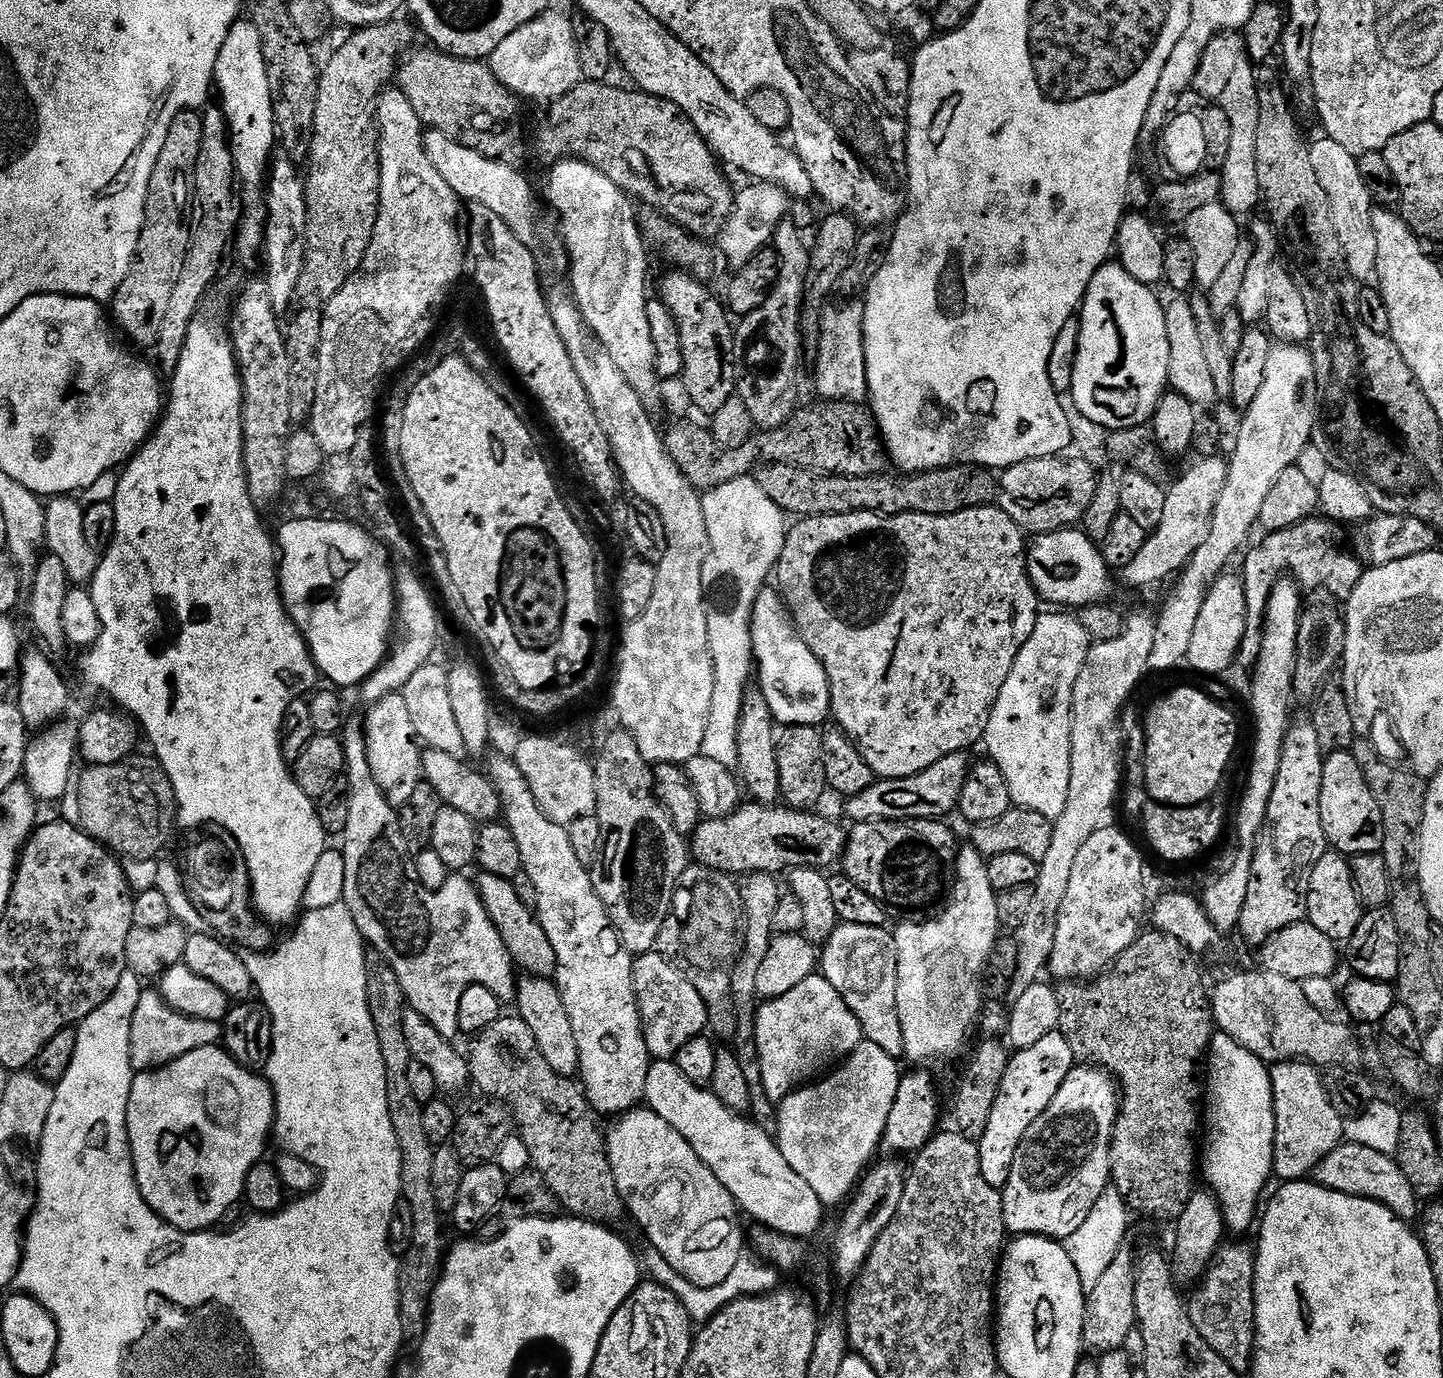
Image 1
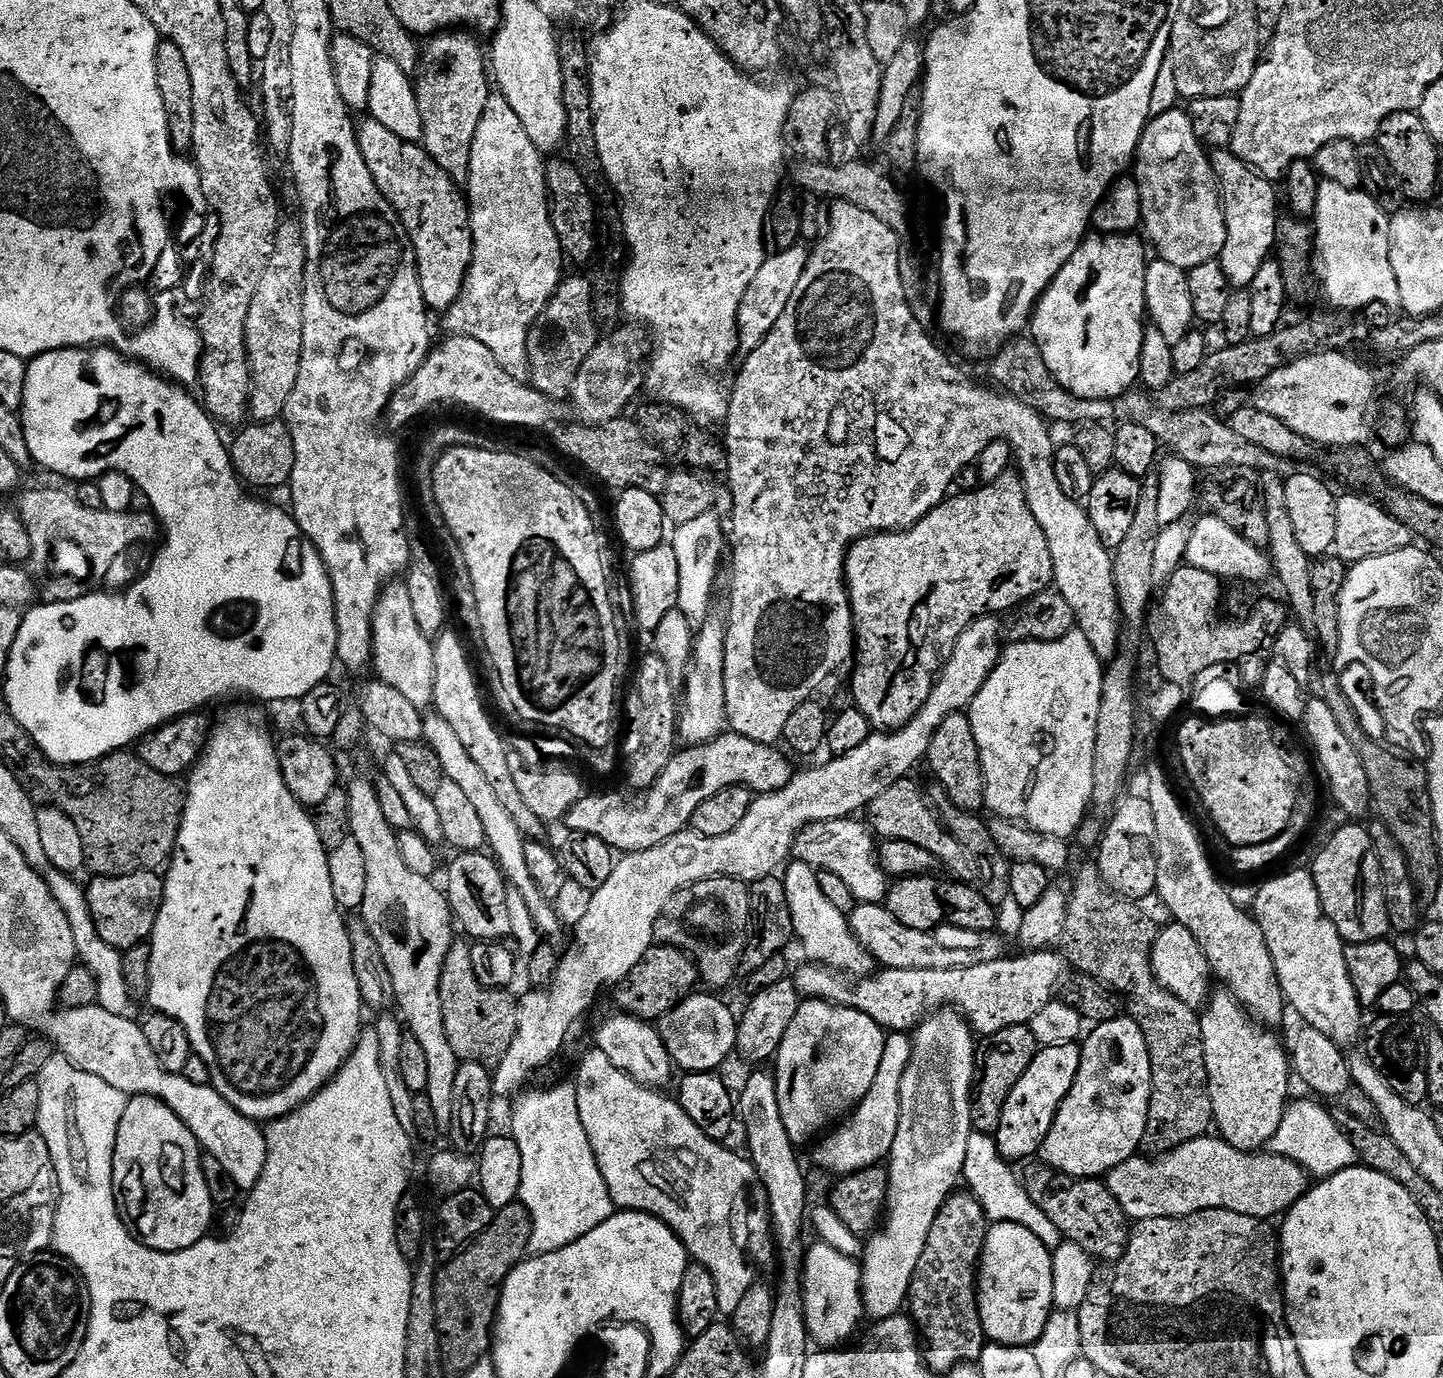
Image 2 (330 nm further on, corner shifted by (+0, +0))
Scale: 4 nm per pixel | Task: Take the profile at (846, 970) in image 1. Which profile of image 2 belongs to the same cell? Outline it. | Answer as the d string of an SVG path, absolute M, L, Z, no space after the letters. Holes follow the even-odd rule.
M799 862L789 863L782 872L786 898L790 902L792 931L798 944L800 940L801 946L804 947L804 952L808 955L805 957L813 964L822 964L825 968L844 972L853 978L873 975L872 955L860 945L858 938L853 934L848 924L848 916L840 912L838 906L832 905L826 899L826 894L822 894L816 874L817 869Z

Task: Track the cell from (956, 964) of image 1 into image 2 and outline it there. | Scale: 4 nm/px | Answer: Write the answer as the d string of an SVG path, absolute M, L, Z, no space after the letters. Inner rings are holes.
M937 1010L924 1017L916 1025L911 1033L912 1057L906 1066L906 1074L902 1078L902 1090L900 1091L900 1117L898 1118L898 1134L894 1138L892 1155L887 1157L886 1169L888 1172L888 1199L886 1211L882 1223L871 1235L867 1237L862 1248L862 1295L864 1297L864 1311L873 1321L885 1320L897 1315L905 1307L908 1298L908 1287L912 1281L914 1270L918 1266L918 1258L922 1258L922 1250L926 1250L926 1238L930 1236L930 1226L934 1226L934 1218L942 1210L942 1206L949 1203L952 1187L961 1183L964 1175L964 1163L966 1162L966 1146L970 1142L970 1134L974 1130L974 1101L972 1099L972 1085L977 1079L976 1075L976 1053L978 1051L978 1040L972 1030L972 1025L955 1010Z

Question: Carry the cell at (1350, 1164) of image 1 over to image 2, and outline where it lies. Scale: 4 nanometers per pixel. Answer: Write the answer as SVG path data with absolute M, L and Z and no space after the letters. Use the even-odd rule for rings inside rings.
M1219 1135L1197 1136L1168 1152L1157 1155L1157 1160L1147 1160L1144 1154L1132 1156L1126 1162L1114 1166L1106 1174L1110 1194L1118 1198L1125 1217L1129 1221L1150 1218L1178 1218L1202 1210L1234 1210L1234 1214L1246 1214L1250 1218L1271 1221L1294 1207L1310 1187L1310 1177L1302 1165L1285 1156L1275 1154L1249 1154L1230 1146Z

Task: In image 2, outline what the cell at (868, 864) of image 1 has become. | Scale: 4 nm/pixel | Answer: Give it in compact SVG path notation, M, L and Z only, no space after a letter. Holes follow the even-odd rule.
M939 875L931 876L911 876L905 880L896 880L888 889L888 899L886 907L902 926L910 926L910 930L922 930L923 932L935 933L936 927L951 914L956 911L956 924L964 928L965 933L983 932L991 933L996 924L997 905L986 902L986 898L971 883L957 883L956 900L948 896L948 888L940 881Z

